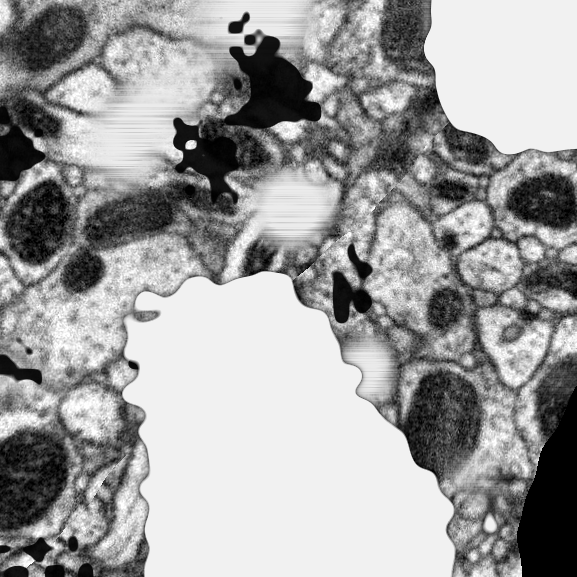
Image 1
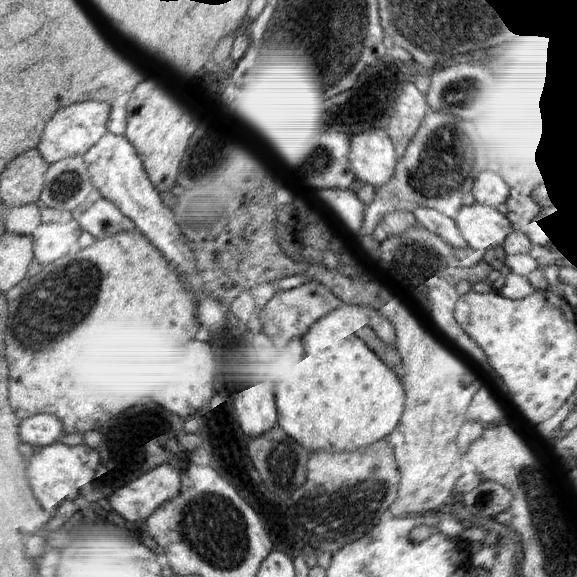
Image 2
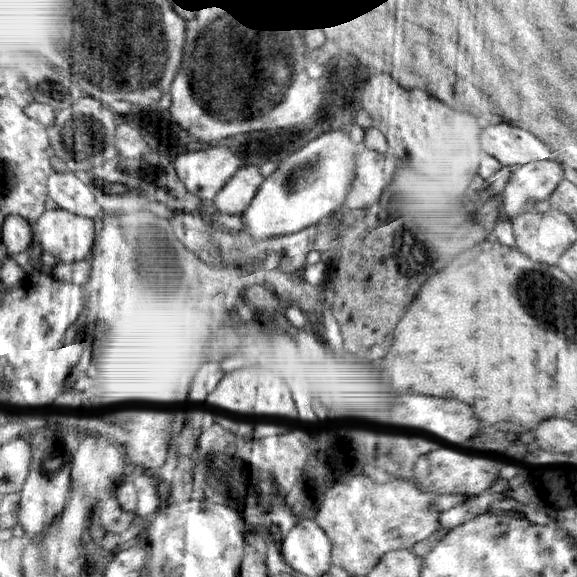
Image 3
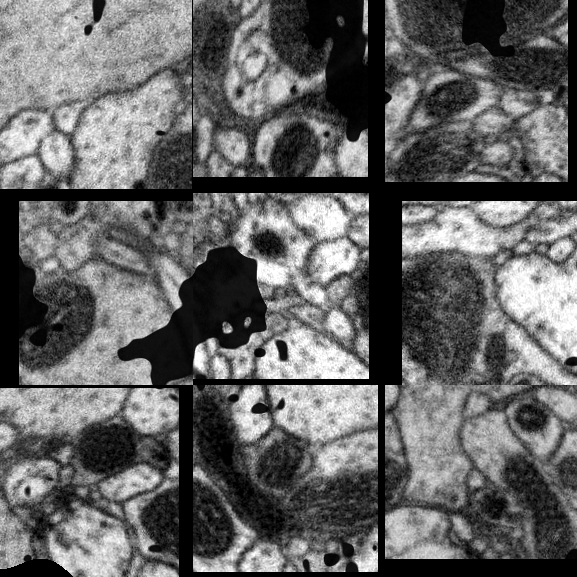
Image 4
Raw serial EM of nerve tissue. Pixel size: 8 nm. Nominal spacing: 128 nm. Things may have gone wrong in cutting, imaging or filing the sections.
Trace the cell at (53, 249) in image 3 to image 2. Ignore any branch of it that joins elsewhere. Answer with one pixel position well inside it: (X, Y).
(482, 229)

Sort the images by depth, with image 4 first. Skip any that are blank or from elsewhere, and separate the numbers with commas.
4, 2, 3, 1

